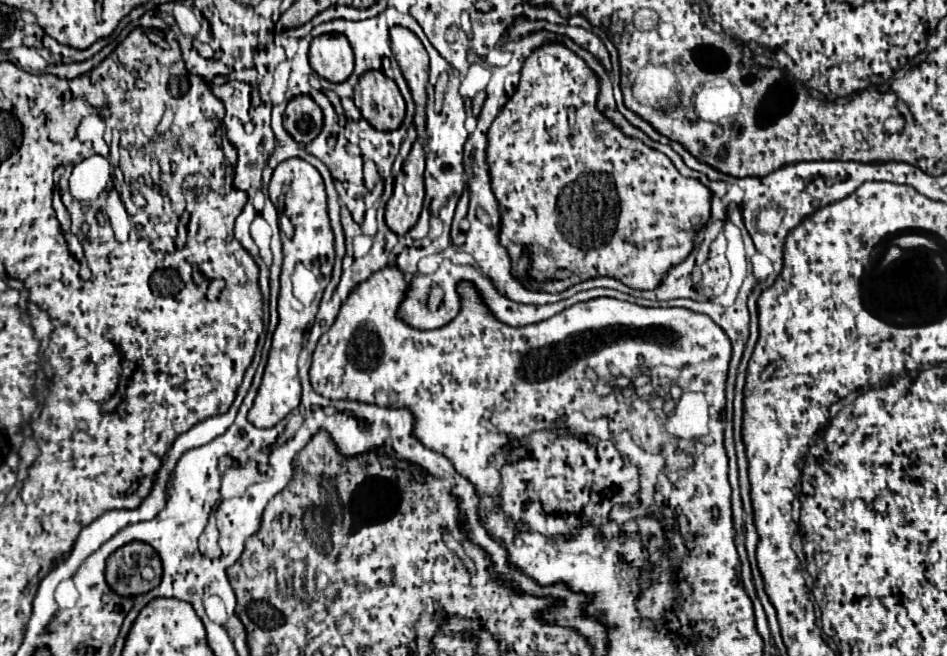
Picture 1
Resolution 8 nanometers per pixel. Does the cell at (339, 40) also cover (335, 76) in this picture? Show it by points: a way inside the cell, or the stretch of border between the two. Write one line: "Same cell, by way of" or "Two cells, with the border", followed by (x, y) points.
Same cell, by way of (333, 60)

